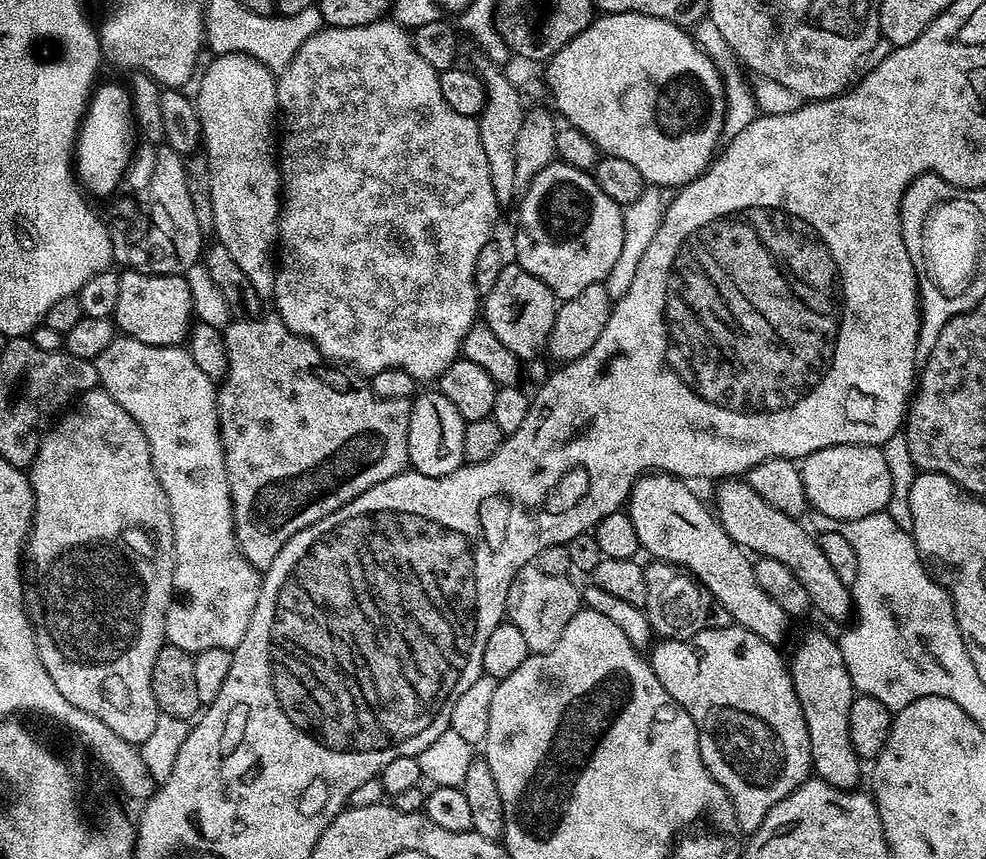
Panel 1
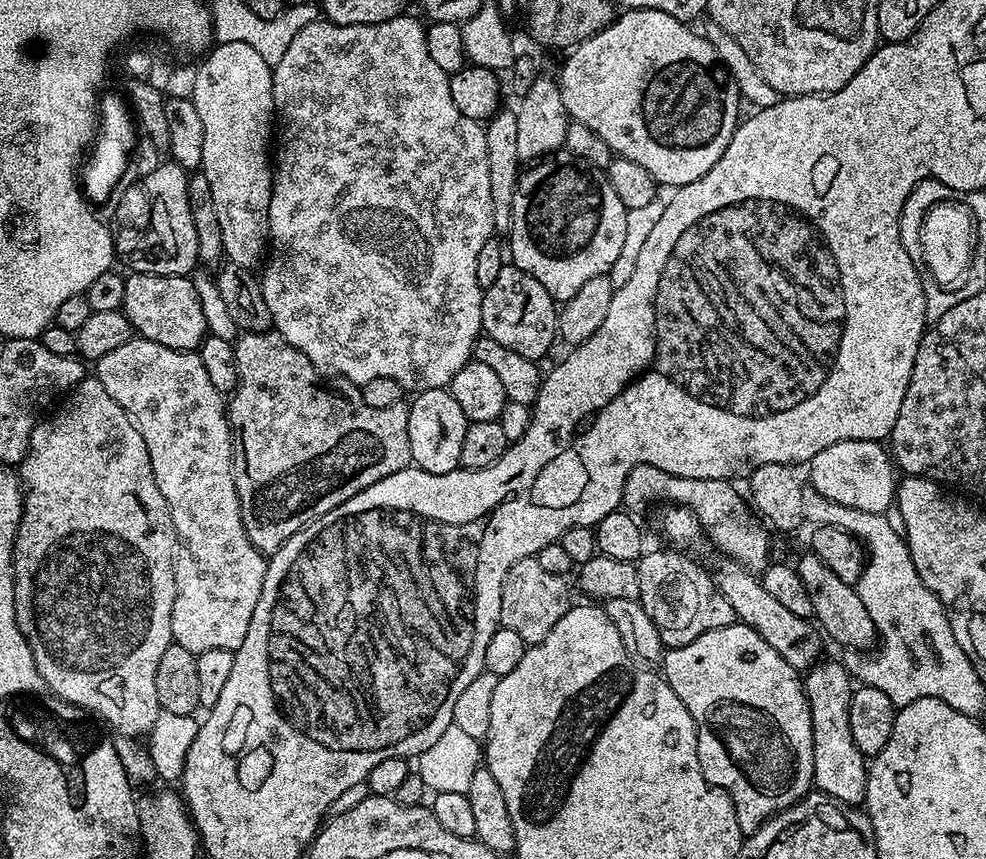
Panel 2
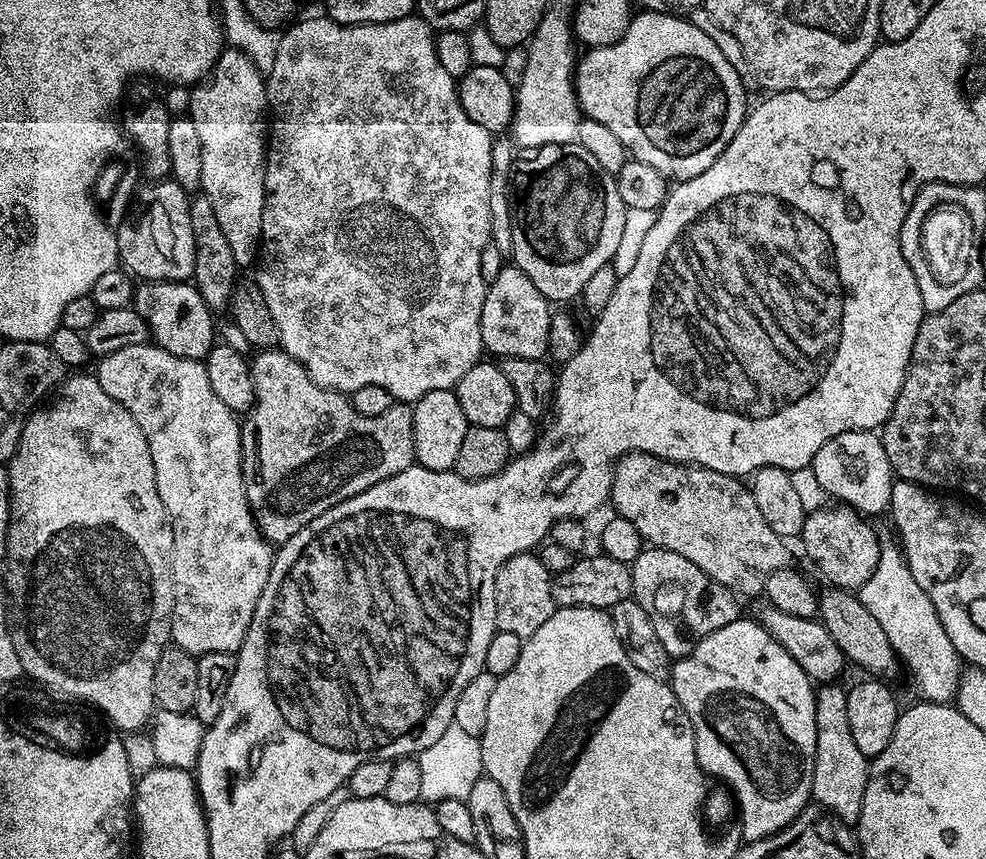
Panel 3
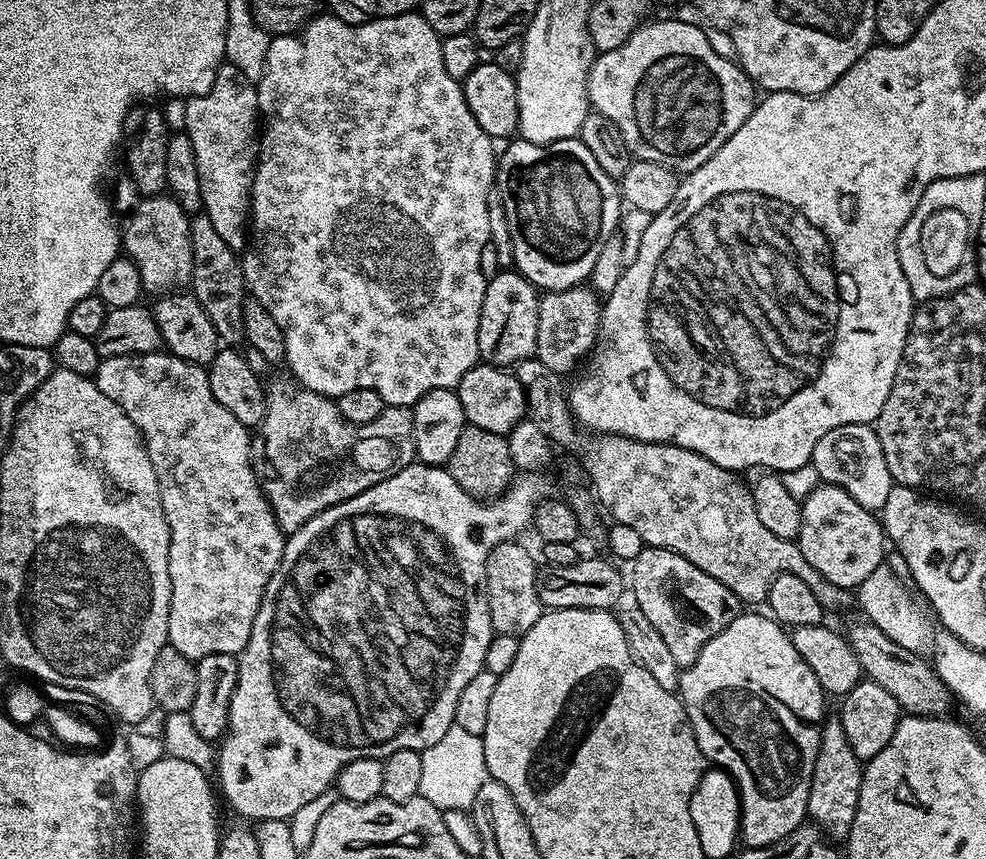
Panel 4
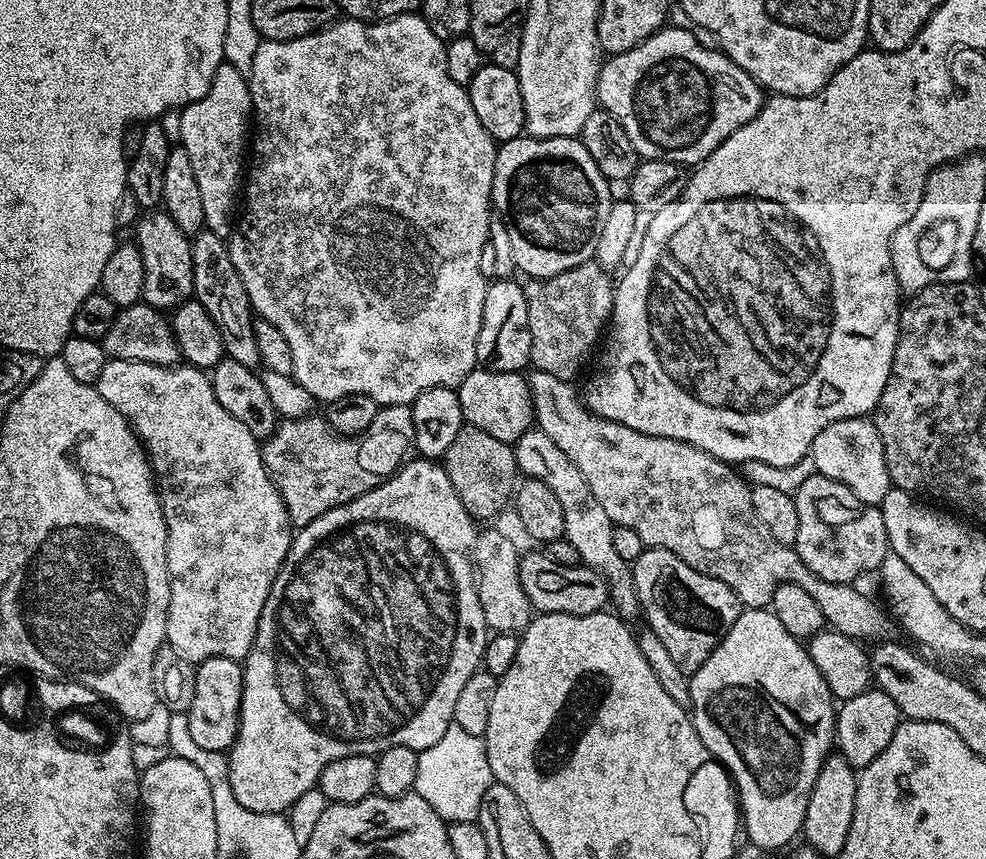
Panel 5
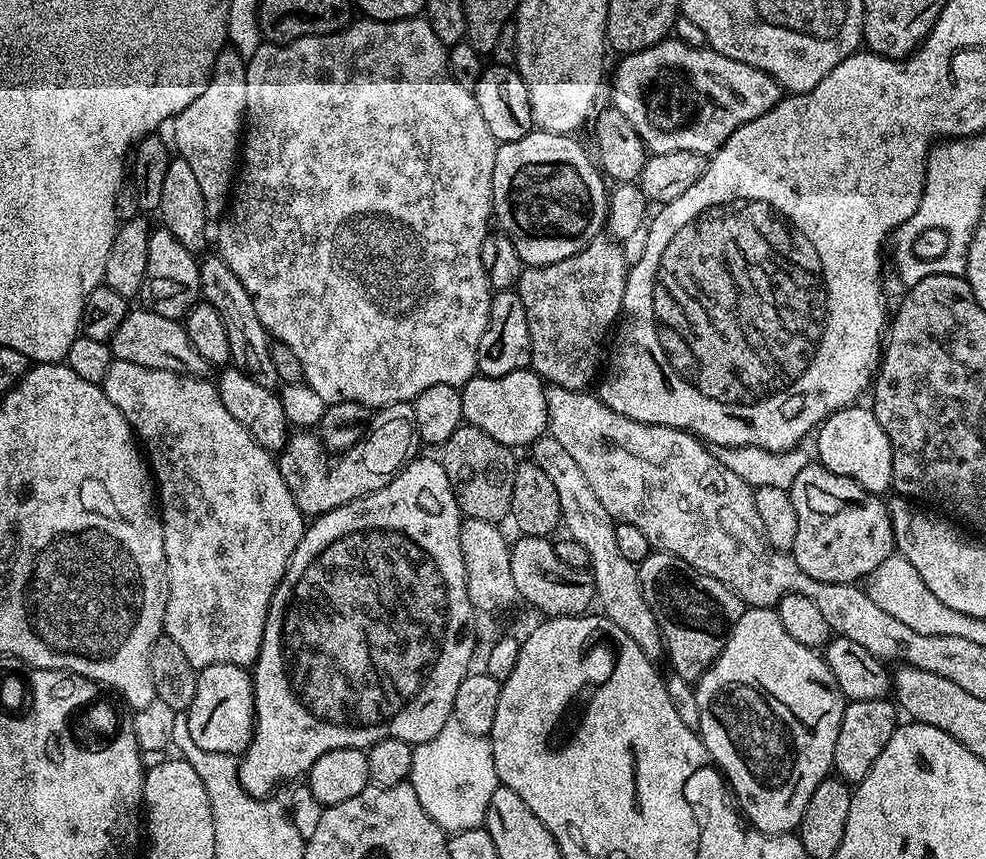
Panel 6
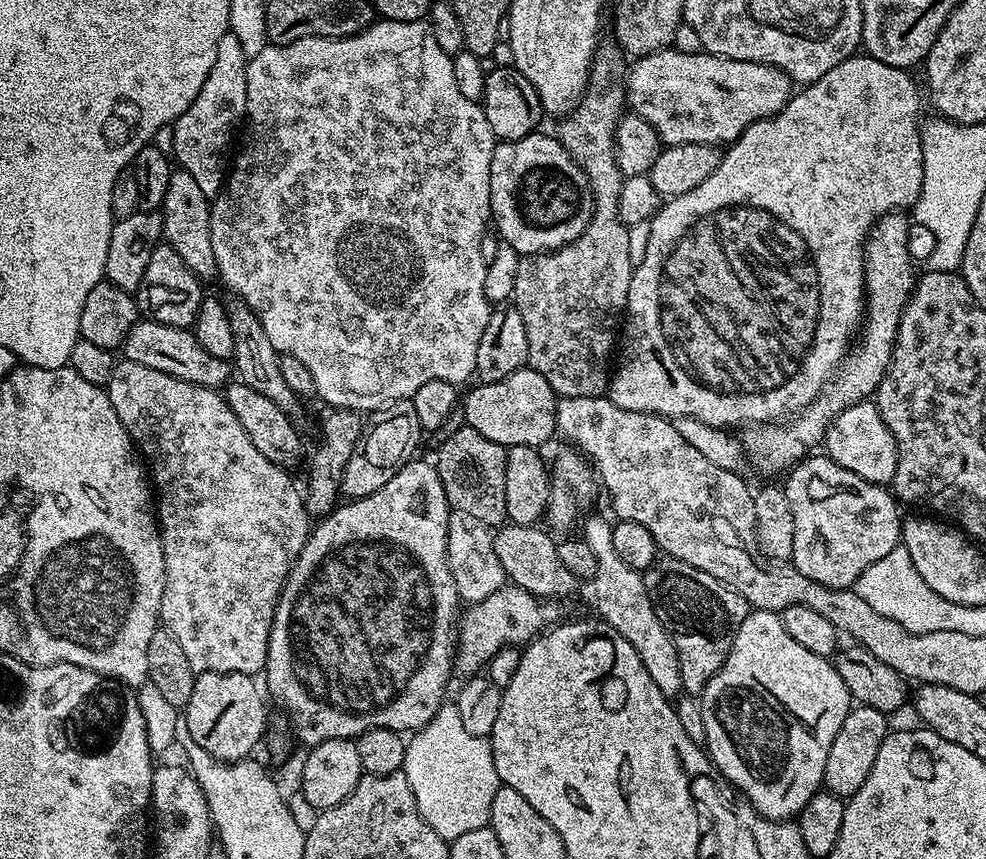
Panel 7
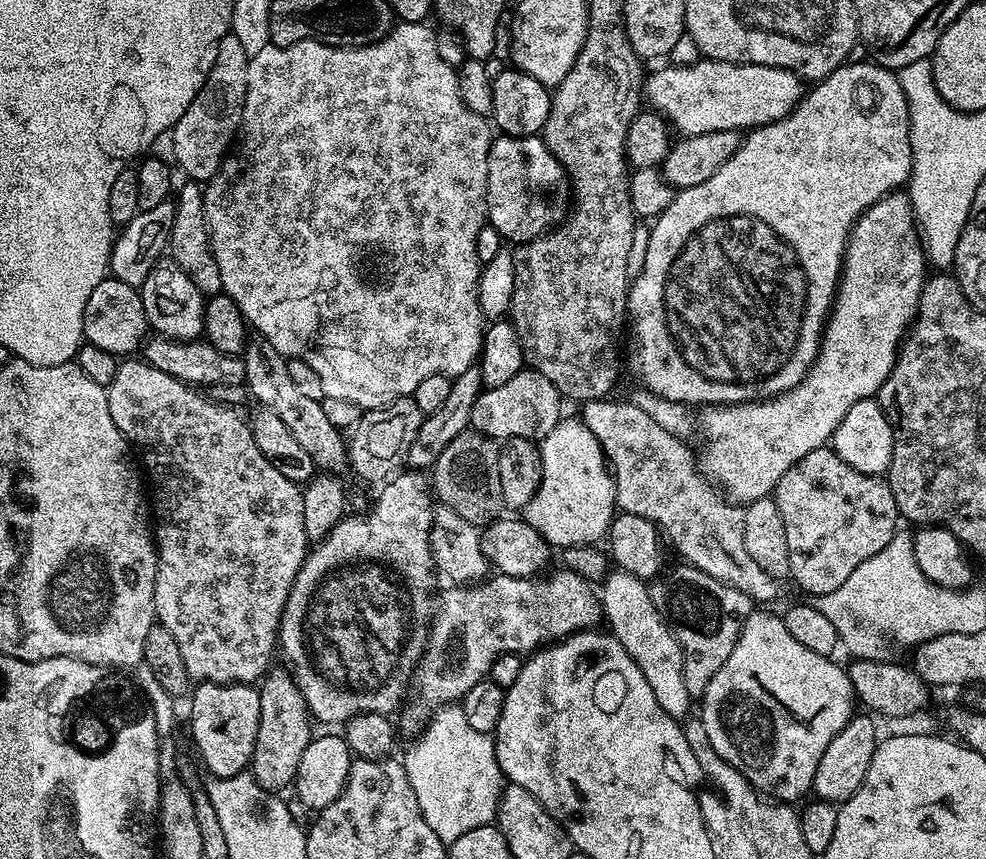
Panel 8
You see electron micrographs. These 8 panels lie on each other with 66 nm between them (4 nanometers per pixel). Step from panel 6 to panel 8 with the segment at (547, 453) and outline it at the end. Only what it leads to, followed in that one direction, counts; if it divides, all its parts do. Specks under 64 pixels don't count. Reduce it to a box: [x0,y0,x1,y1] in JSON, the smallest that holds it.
[598,570,694,721]

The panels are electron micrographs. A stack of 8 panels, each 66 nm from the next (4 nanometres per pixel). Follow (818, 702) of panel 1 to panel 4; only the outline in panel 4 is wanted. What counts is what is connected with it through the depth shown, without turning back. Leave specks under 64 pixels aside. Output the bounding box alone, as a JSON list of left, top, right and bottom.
[808,718,864,842]

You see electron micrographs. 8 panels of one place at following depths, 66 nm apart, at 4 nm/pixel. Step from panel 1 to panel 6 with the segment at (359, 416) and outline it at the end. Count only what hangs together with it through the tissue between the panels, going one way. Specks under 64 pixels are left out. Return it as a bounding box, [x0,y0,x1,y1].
[278,403,416,518]

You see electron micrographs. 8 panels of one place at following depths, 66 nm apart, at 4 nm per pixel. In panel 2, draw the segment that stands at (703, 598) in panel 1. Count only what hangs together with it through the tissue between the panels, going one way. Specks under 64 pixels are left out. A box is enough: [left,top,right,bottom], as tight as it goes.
[635,550,737,649]

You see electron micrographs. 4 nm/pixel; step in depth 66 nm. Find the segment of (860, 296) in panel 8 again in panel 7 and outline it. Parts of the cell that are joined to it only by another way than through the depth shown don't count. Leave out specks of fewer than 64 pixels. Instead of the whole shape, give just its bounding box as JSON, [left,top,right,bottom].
[742,212,917,472]

